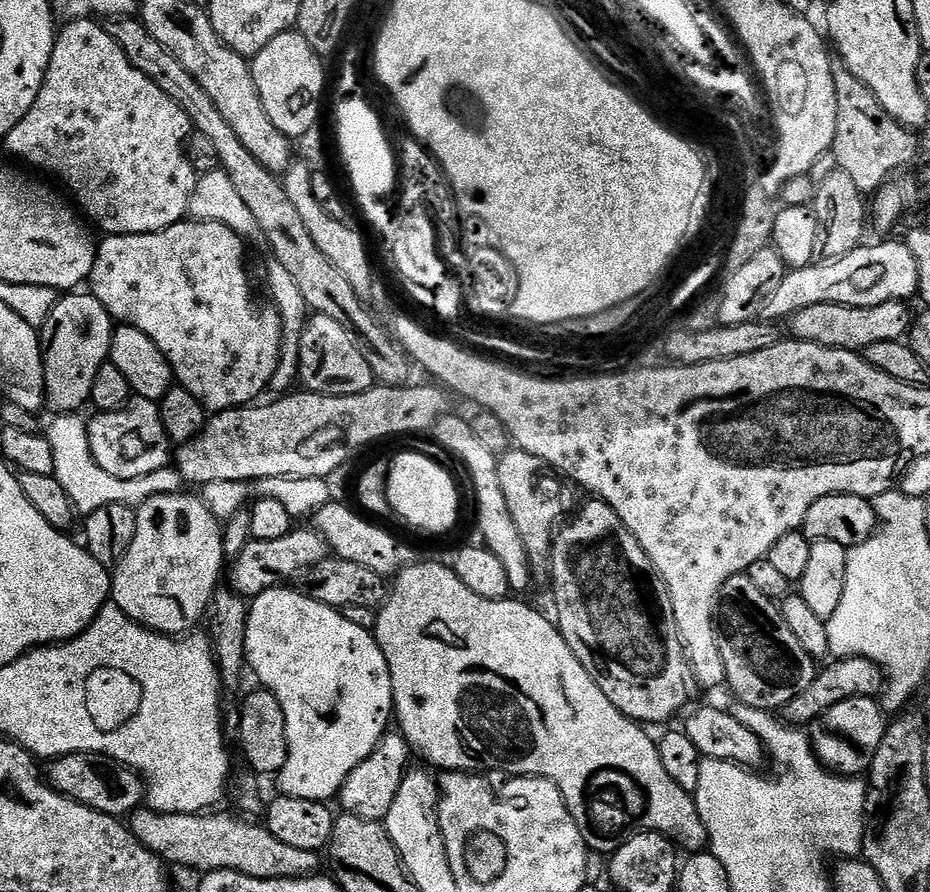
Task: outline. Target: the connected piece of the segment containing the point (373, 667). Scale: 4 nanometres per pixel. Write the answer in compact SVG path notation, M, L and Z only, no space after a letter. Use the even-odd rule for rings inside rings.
M277 586L251 601L246 654L247 667L260 679L259 687L278 698L286 718L288 757L278 774L279 795L331 801L352 771L370 758L394 720L390 670L375 635L347 621L341 609L314 602L295 587Z

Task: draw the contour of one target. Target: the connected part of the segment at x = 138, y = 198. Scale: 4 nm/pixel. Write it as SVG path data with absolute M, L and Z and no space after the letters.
M85 18L65 23L57 31L54 50L50 54L50 62L42 82L42 90L38 90L38 98L34 98L34 106L30 106L30 110L20 119L18 126L14 126L14 130L8 132L6 143L8 143L9 154L7 153L7 155L25 160L32 168L53 172L72 191L71 199L75 201L78 208L78 203L80 203L79 211L85 217L88 215L101 228L101 233L109 236L137 236L147 232L166 230L170 226L180 223L189 215L192 195L198 179L196 167L192 165L192 157L188 155L188 142L193 132L194 129L186 110L182 110L182 106L178 106L166 94L162 94L162 90L154 81L146 78L146 74L142 74L142 70L138 70L129 62L128 56L118 46L118 42L114 42L114 38L110 38L108 29L103 23L92 18Z

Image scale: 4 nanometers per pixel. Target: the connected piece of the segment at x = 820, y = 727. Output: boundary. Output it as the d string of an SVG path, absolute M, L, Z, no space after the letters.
M855 696L846 702L838 702L838 706L826 710L826 714L811 724L812 750L824 767L832 772L860 778L872 767L874 754L878 754L882 734L886 734L887 729L888 720L881 701L870 696Z

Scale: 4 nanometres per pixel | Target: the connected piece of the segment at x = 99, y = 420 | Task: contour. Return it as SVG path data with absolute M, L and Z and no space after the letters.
M133 398L125 407L118 408L115 412L97 411L95 415L93 420L87 421L90 450L94 454L94 462L98 462L98 466L102 466L106 474L133 480L146 474L154 474L154 470L169 467L170 441L162 426L157 401Z

